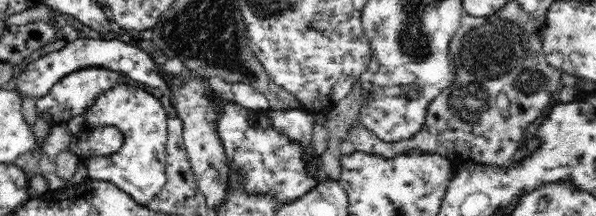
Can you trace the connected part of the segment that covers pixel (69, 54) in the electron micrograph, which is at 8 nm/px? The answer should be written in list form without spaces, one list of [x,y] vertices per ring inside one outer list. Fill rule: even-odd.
[[[80,36],[67,43],[62,49],[50,52],[40,59],[32,61],[16,79],[16,93],[22,98],[36,97],[41,98],[47,95],[57,81],[61,81],[62,77],[73,73],[85,67],[103,67],[112,69],[115,72],[123,73],[127,77],[131,77],[133,81],[145,83],[149,87],[159,87],[161,91],[167,89],[167,81],[163,77],[163,67],[157,69],[153,59],[147,55],[147,52],[140,47],[129,45],[117,39],[104,38],[87,38]]]

